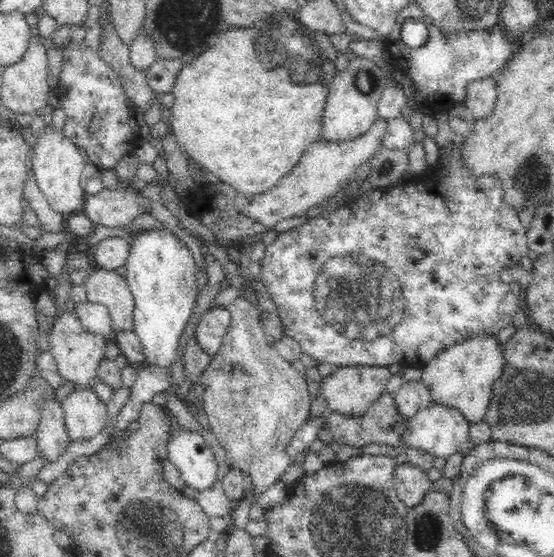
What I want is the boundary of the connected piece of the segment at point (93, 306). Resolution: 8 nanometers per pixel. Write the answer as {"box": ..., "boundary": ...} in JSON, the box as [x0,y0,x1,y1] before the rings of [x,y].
{"box":[75,301,116,341],"boundary":[[[87,301],[75,305],[75,311],[82,321],[84,331],[102,334],[108,341],[113,339],[116,331],[105,304]]]}

